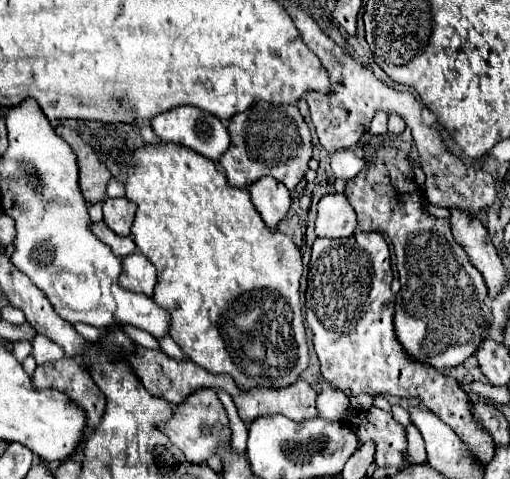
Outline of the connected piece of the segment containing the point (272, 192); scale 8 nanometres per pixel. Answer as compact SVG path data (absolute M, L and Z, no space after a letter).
M263 177L247 185L247 191L251 195L251 203L261 213L265 225L269 229L275 229L291 207L289 189L283 183L275 181L273 177Z

